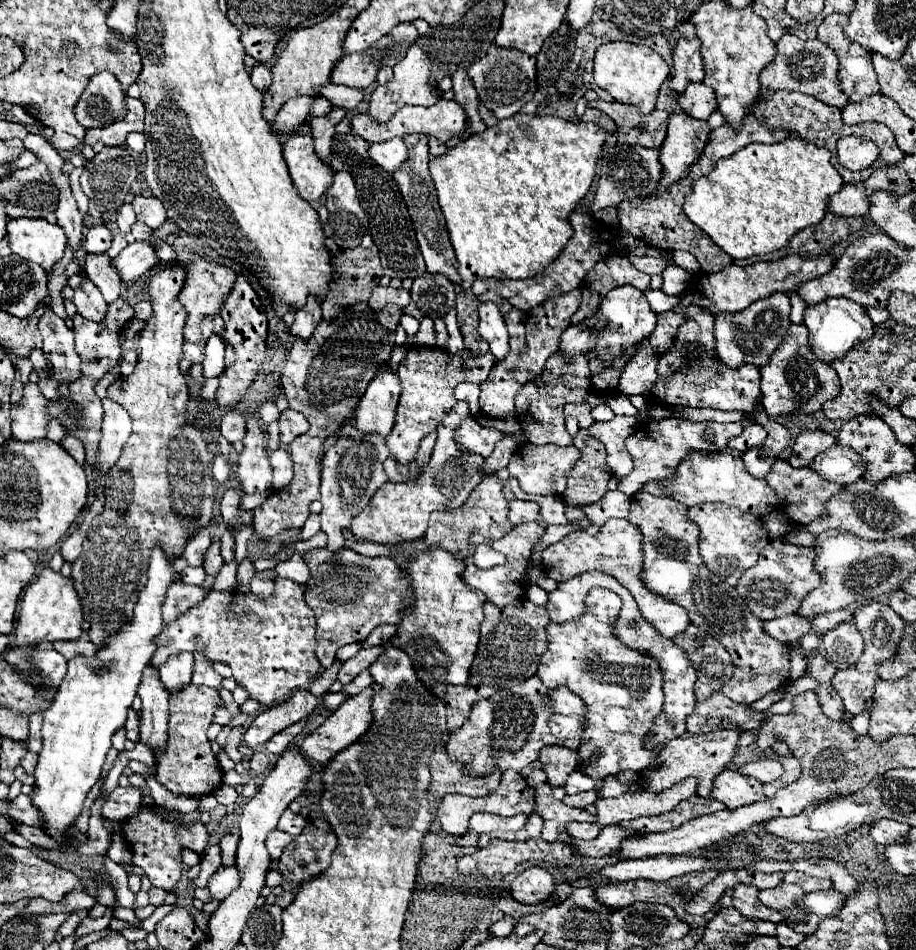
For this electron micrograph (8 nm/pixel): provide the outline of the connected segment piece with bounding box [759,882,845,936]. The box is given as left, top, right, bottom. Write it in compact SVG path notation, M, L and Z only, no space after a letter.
M779 884L771 890L761 890L759 900L781 912L783 920L789 928L793 928L799 934L813 934L817 932L817 926L821 920L837 916L841 910L841 904L845 902L845 894L837 890L825 890L825 892L803 892L803 888L797 888L795 884Z

